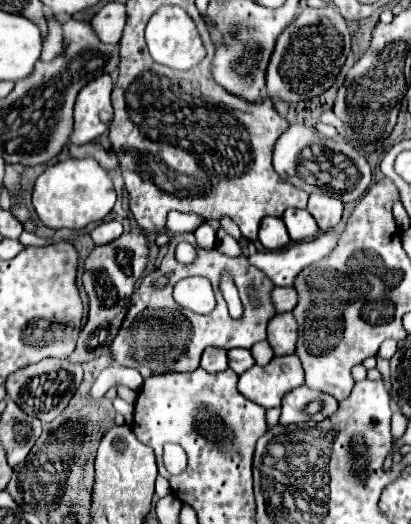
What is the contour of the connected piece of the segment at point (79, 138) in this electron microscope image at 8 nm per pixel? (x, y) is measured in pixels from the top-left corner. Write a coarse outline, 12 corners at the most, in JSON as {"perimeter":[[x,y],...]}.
{"perimeter":[[112,78],[86,84],[74,106],[74,146],[112,124]]}

